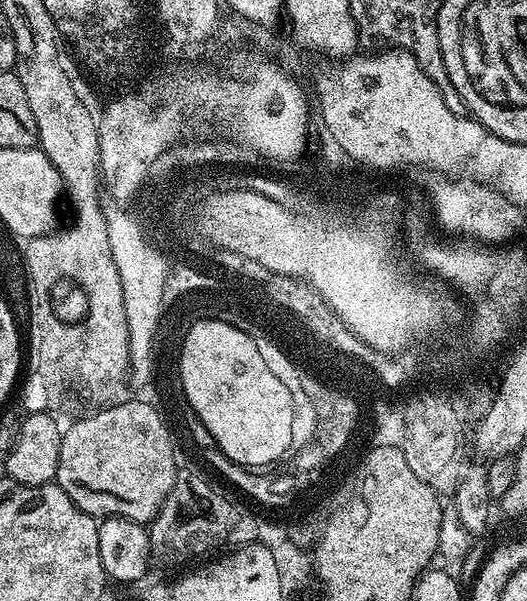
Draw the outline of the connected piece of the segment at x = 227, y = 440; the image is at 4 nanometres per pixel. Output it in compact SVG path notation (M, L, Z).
M202 319L187 329L179 357L182 389L199 420L215 438L218 450L233 462L267 461L275 459L278 451L290 439L290 405L288 389L264 365L257 341L247 332L216 319Z

